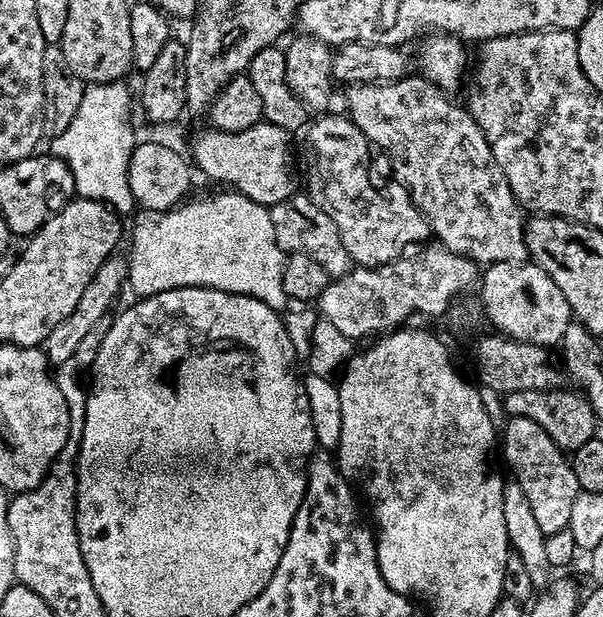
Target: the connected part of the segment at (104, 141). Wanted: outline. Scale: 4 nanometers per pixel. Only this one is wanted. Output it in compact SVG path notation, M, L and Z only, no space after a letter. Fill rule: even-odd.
M122 81L88 84L71 125L52 139L50 151L67 162L73 187L82 199L107 204L118 215L130 215L137 206L129 182L129 162L137 138L125 122L129 118L129 92Z

